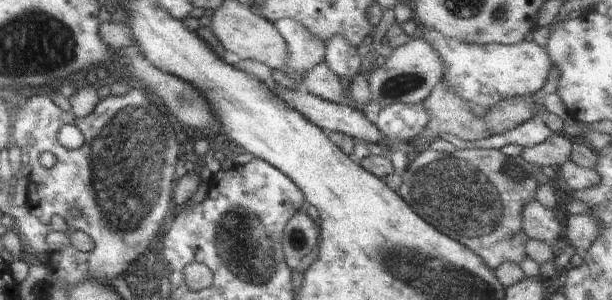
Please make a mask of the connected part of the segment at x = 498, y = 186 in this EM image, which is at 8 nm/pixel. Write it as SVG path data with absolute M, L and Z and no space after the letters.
M429 148L407 164L398 193L417 216L439 228L439 232L459 241L471 252L475 252L494 271L504 262L520 264L525 258L525 245L529 238L521 226L522 212L527 204L535 201L535 192L540 186L533 176L535 171L536 168L520 156L508 157L500 150L456 149L449 154L435 152Z

